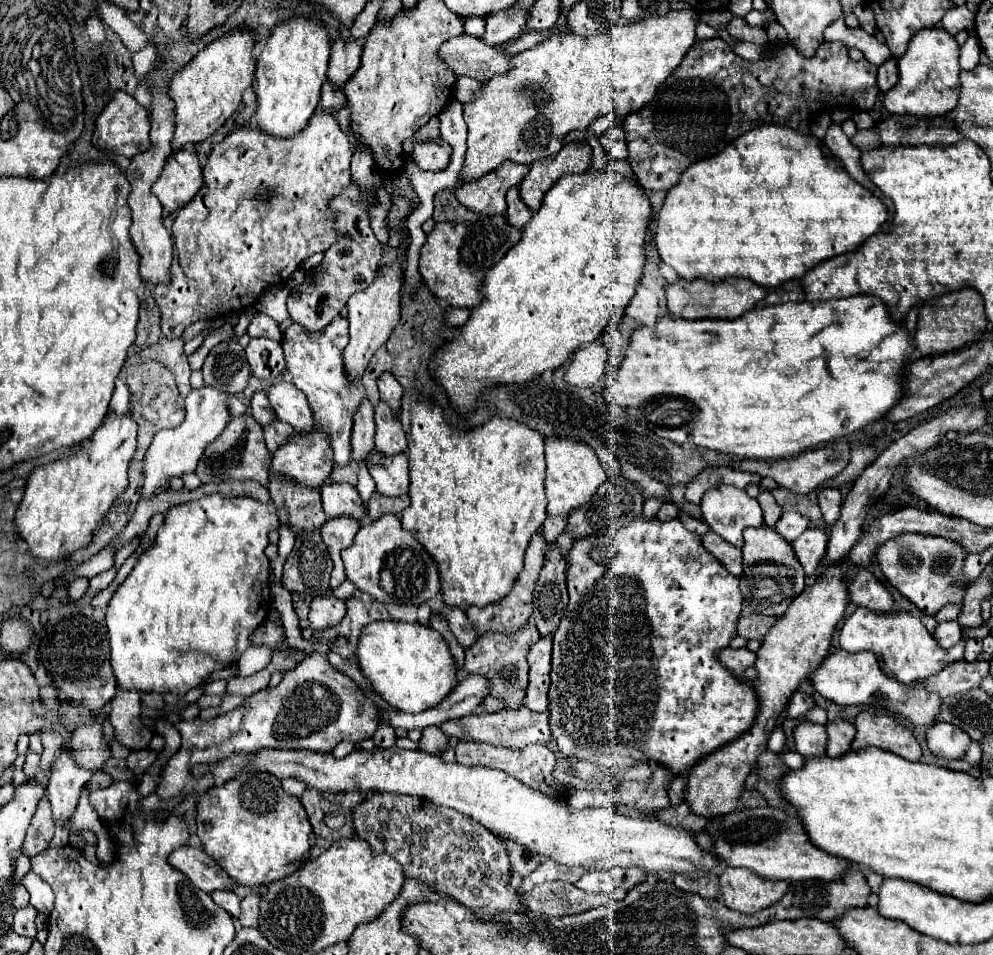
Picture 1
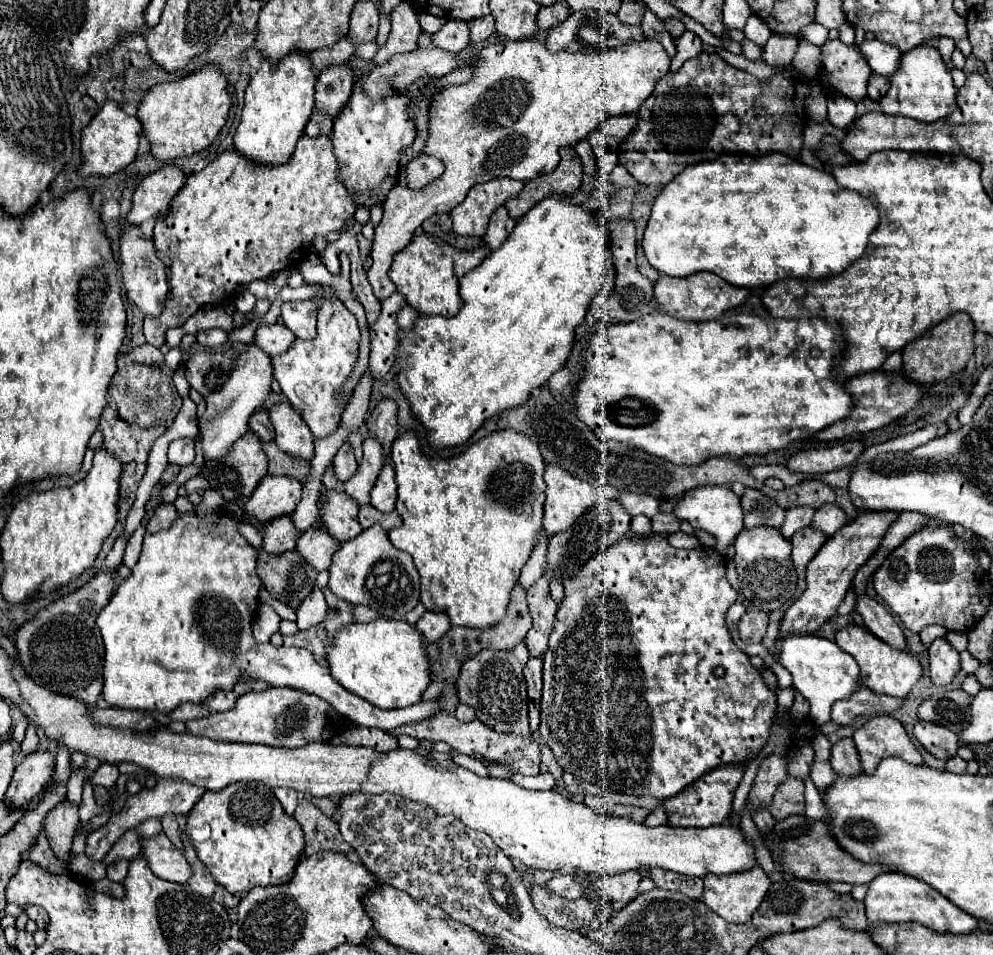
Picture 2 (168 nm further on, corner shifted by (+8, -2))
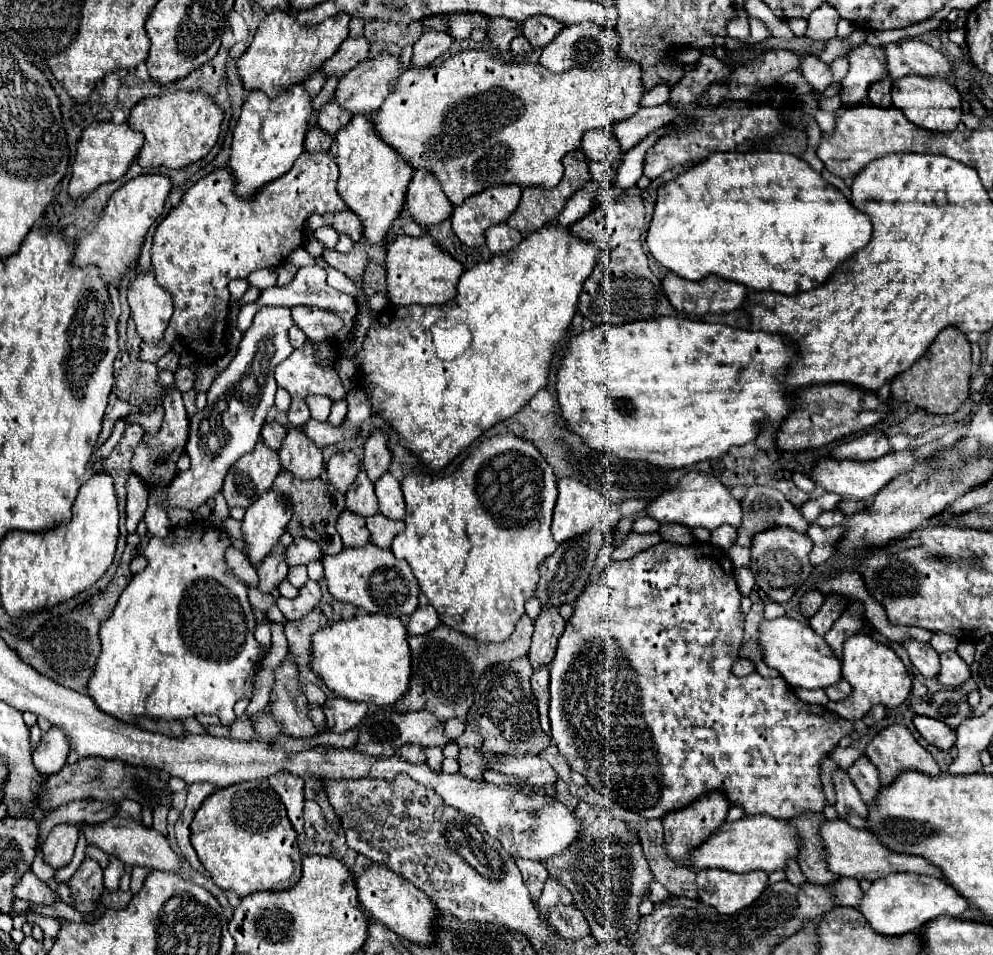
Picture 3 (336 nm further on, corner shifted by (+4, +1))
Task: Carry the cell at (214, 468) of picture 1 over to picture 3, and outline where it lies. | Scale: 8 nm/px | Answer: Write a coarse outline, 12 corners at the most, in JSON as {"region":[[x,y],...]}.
{"region":[[263,440],[227,472],[229,508],[249,508],[281,470]]}

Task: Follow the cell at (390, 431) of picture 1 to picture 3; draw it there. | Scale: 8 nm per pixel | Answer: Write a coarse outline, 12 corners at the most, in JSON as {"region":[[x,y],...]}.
{"region":[[359,472],[347,490],[347,508],[361,516],[377,514],[373,482]]}

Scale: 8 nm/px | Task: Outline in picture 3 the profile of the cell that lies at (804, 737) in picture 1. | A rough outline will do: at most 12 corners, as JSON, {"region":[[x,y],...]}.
{"region":[[845,770],[833,772],[839,818],[863,828],[867,806]]}

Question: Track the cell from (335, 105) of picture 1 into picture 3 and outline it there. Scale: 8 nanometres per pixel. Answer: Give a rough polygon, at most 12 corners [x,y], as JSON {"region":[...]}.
{"region":[[317,126],[307,132],[305,148],[309,152],[329,150],[333,136]]}

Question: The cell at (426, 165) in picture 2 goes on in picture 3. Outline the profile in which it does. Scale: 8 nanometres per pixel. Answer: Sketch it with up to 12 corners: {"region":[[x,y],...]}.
{"region":[[415,170],[407,210],[423,228],[451,216],[433,172]]}

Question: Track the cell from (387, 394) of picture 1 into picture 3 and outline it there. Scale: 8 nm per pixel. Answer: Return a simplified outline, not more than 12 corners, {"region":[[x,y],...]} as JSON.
{"region":[[385,430],[367,438],[363,464],[373,482],[393,460]]}

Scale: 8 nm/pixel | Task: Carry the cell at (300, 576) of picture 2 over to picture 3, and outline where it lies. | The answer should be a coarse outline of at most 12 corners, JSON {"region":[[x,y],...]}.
{"region":[[227,518],[223,530],[229,534],[233,548],[245,550],[241,522]]}

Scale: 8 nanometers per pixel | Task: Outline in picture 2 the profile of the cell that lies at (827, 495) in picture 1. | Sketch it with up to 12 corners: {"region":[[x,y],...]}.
{"region":[[835,503],[815,511],[813,527],[829,537],[847,523]]}

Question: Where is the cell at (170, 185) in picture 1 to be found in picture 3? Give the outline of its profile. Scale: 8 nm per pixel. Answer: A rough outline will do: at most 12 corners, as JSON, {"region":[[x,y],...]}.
{"region":[[171,178],[129,180],[97,228],[77,240],[73,264],[99,264],[119,286],[149,226],[161,216]]}

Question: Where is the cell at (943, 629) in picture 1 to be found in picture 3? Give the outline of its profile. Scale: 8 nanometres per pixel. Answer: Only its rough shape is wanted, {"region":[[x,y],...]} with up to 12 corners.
{"region":[[953,650],[941,652],[937,682],[957,688],[969,676],[969,666]]}

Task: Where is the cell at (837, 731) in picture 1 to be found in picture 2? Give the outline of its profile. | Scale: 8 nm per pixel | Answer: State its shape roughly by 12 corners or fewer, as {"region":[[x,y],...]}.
{"region":[[853,739],[833,745],[831,765],[837,775],[863,771]]}

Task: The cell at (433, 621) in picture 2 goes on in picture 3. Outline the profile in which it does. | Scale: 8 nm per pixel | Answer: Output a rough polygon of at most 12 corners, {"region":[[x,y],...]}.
{"region":[[417,608],[407,622],[409,634],[427,634],[441,620],[435,608]]}

